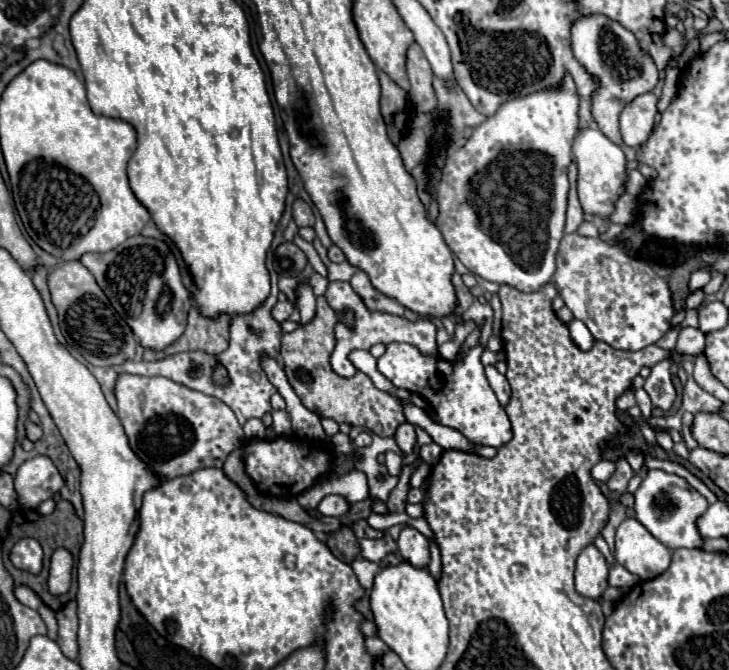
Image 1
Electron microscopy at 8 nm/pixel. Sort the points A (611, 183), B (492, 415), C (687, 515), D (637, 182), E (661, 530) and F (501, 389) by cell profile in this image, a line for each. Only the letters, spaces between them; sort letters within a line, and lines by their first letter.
A
B
C E
D
F

